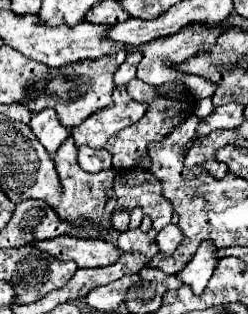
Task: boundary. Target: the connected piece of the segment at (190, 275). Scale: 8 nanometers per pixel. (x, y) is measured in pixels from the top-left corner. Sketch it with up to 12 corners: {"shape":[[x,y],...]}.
{"shape":[[203,244],[177,276],[201,294],[215,266],[215,248]]}

